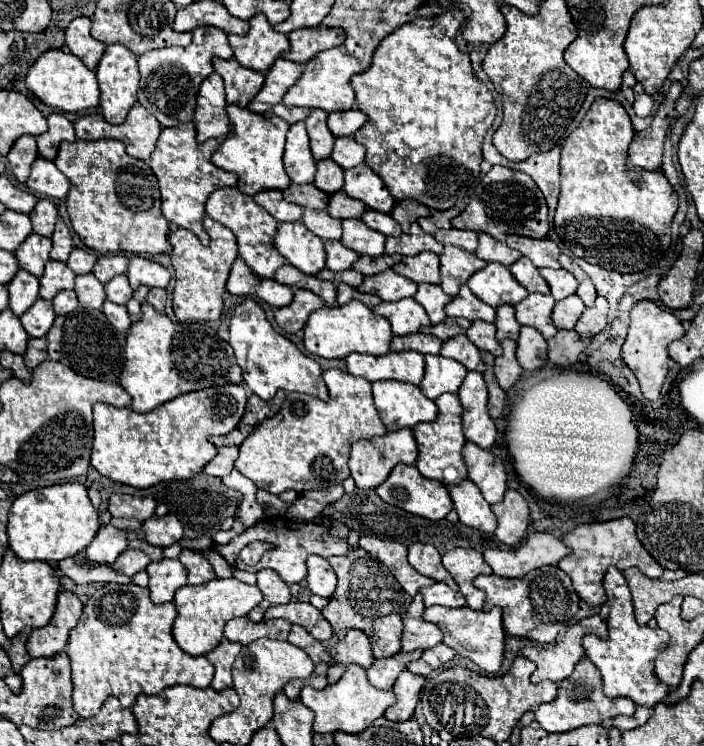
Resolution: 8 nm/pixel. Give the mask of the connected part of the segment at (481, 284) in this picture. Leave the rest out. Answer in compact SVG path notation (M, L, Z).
M492 262L484 270L478 270L468 280L470 290L486 304L498 308L502 304L516 306L528 296L528 290L508 272L508 266Z

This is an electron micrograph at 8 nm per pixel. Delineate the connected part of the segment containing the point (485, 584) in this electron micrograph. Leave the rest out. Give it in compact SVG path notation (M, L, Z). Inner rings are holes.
M542 566L528 572L522 578L502 578L496 574L476 576L474 586L486 592L486 606L500 606L504 630L510 636L536 640L540 644L550 644L556 640L560 630L574 622L580 598L572 588L572 580L558 566Z

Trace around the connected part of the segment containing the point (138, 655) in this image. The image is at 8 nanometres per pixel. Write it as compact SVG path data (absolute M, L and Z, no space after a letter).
M112 582L98 588L88 598L82 618L76 624L76 628L70 630L70 638L66 644L66 654L70 656L70 666L72 666L74 710L82 718L90 718L100 710L100 706L110 694L118 696L122 706L130 708L138 694L158 694L164 688L170 688L176 684L208 688L212 682L214 666L204 656L190 656L176 644L176 640L172 638L174 620L176 620L174 602L152 604L148 588L142 588L136 584L112 584Z

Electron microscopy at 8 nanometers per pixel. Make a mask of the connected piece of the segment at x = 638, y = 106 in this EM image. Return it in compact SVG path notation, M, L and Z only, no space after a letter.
M646 92L636 94L636 102L634 102L634 112L636 112L636 116L646 118L646 116L652 114L652 110L654 110L654 100L652 100L652 96L648 96Z

